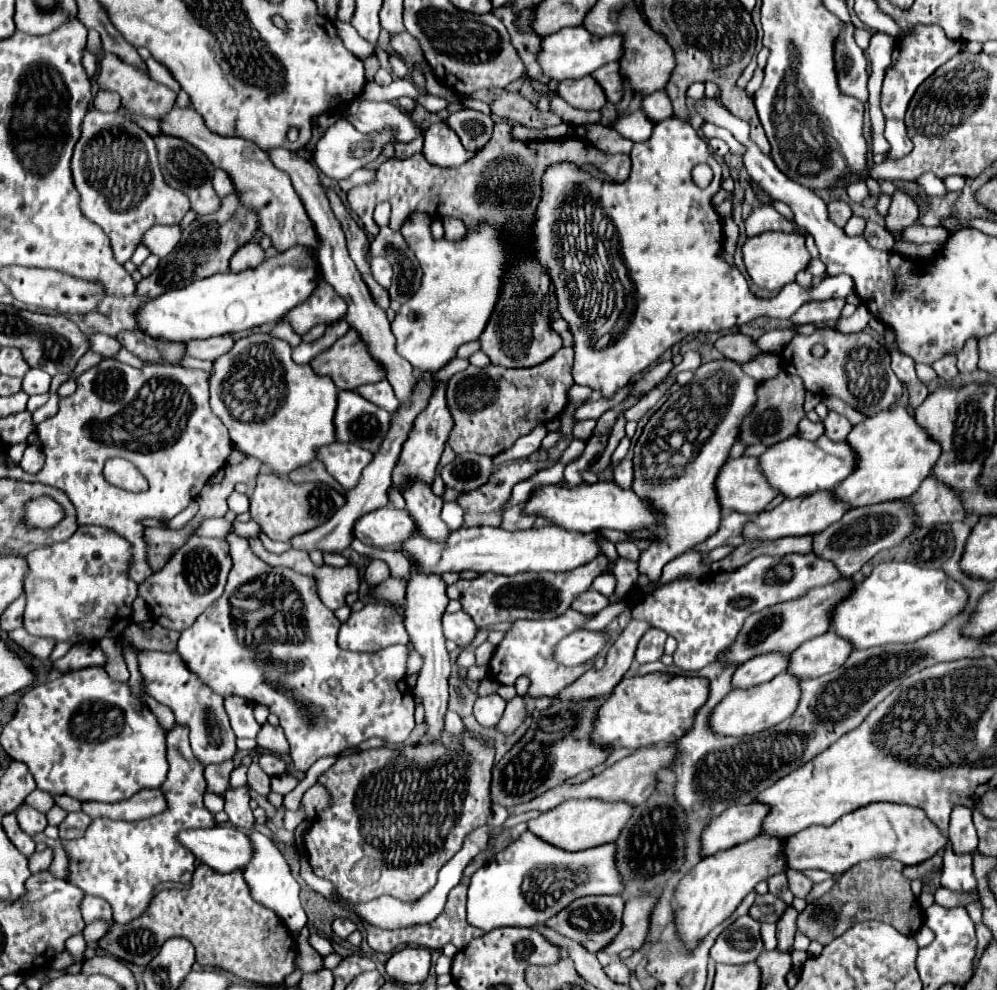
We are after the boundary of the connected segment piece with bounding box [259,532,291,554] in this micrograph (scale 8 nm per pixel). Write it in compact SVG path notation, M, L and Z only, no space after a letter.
M259 532L259 540L263 542L263 546L269 550L269 552L285 552L285 550L289 550L291 546L289 544L283 544L283 542L273 542L273 540L269 540L263 532Z

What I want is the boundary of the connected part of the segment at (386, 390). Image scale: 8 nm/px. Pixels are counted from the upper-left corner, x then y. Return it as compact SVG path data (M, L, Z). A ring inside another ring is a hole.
M379 380L379 382L375 382L375 384L365 384L365 386L357 388L357 392L359 392L363 398L367 398L369 402L373 402L373 404L389 410L389 412L397 410L397 398L395 398L395 394L393 394L393 388L391 388L389 382L385 382L385 380Z

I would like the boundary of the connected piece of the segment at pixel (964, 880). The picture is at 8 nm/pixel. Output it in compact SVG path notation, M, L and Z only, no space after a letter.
M951 842L945 846L941 886L949 890L971 890L973 888L973 854L955 854Z

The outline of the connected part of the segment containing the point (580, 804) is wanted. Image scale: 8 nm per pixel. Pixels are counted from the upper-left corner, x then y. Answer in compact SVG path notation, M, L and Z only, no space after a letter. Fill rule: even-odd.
M569 800L549 812L543 812L539 818L529 820L527 826L531 834L549 842L551 846L577 852L577 850L587 850L587 848L613 842L613 838L617 838L617 834L621 832L621 826L627 822L631 812L633 808L623 802L611 804L611 802L601 802L601 800Z

